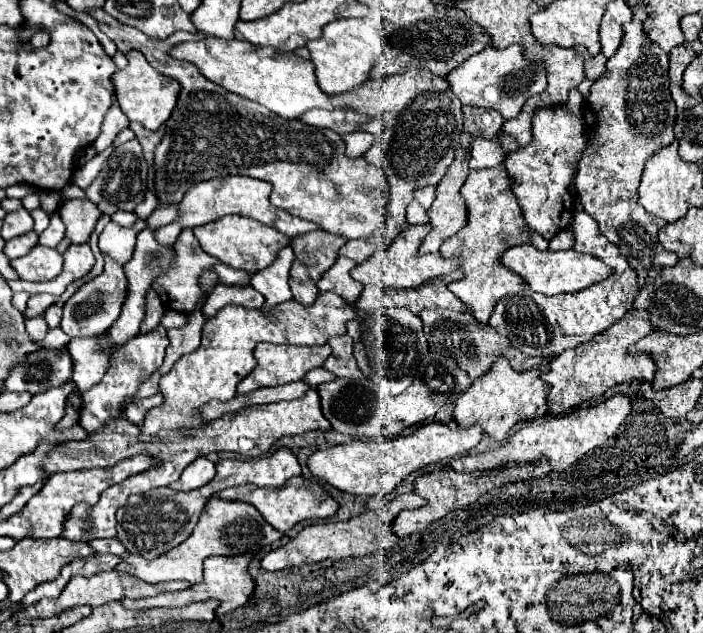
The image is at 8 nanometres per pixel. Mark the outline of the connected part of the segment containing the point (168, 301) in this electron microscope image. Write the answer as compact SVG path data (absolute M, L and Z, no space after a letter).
M184 228L182 234L178 236L176 244L174 244L174 252L176 252L176 260L174 260L174 268L170 268L168 272L164 272L162 276L158 276L158 280L154 280L152 288L158 292L164 308L168 310L176 310L182 314L190 314L194 308L198 308L206 298L202 286L200 286L200 276L204 272L214 272L218 276L218 284L224 286L248 286L250 284L250 274L246 270L238 270L238 268L230 268L226 264L222 264L218 258L206 254L198 240L194 238L190 228Z

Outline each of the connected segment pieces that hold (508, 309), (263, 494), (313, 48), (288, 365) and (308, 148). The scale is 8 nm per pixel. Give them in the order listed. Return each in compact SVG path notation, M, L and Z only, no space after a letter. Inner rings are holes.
M576 212L572 232L574 232L572 250L582 254L594 254L612 268L612 274L606 280L588 286L576 294L546 296L536 294L532 290L524 290L500 298L488 324L496 332L508 336L508 340L526 356L558 356L566 348L590 342L590 338L594 338L598 332L604 332L606 328L616 324L622 316L626 316L626 312L632 308L634 298L640 294L638 274L630 268L628 260L620 254L620 250L612 242L608 242L604 234L600 234L598 224L592 216L588 216L586 212Z
M302 476L298 478L290 478L284 486L280 488L258 488L254 484L242 484L242 486L234 486L234 488L226 488L220 494L214 494L212 498L220 498L220 500L234 500L234 502L248 502L252 504L266 522L270 522L276 530L280 532L288 532L294 524L308 520L308 518L328 518L336 512L338 504L332 500L332 496L316 482L308 482Z
M342 18L326 24L322 36L308 44L310 60L316 66L316 80L322 92L330 96L346 94L358 84L364 84L370 78L372 66L378 62L378 56L384 50L384 40L380 36L382 22L378 18Z
M260 342L254 350L254 358L256 358L258 366L238 384L238 394L248 394L248 392L264 388L264 386L280 386L280 384L302 380L308 370L322 366L330 354L332 354L332 348L328 344L322 344L322 346L282 346L282 344Z
M104 10L90 12L100 24L100 30L118 46L120 52L128 54L130 50L138 50L146 56L146 60L164 76L170 76L180 82L180 96L178 106L174 108L172 116L166 122L166 136L154 150L154 162L156 162L156 194L160 202L180 202L182 196L190 186L202 180L210 180L216 176L226 174L242 174L242 176L256 176L260 180L266 180L272 184L270 202L276 208L286 210L292 216L310 220L320 226L320 230L346 236L346 240L354 238L366 238L372 236L374 230L380 226L384 228L386 220L386 208L388 208L388 182L382 176L378 168L368 164L364 158L346 158L344 152L344 140L332 130L308 126L300 120L284 120L280 116L274 116L268 108L250 102L238 94L230 94L228 90L212 84L206 80L194 64L174 60L168 56L170 48L178 42L186 40L198 40L204 34L198 36L188 32L176 32L174 36L166 40L150 40L144 32L138 32L138 28L130 28L126 24L120 24L118 20L110 18Z

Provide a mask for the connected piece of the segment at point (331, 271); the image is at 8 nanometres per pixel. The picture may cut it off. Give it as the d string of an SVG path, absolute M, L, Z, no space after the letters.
M338 256L338 260L318 280L318 288L332 290L332 292L340 294L346 300L346 304L354 304L362 292L362 284L358 284L350 276L350 270L354 266L356 266L354 260L350 260L346 256Z

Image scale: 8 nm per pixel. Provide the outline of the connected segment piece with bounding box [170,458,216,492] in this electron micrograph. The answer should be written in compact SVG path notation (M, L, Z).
M198 458L198 460L194 460L192 464L188 464L184 468L180 480L176 480L174 484L170 484L170 488L182 490L182 492L196 490L196 488L208 484L214 478L214 474L216 474L214 464L208 458Z

